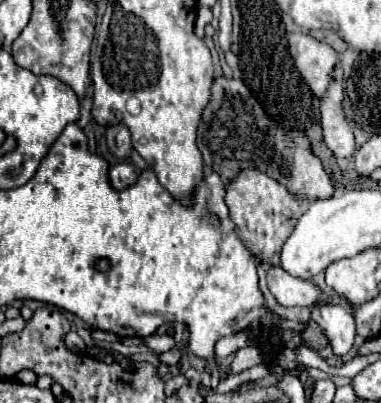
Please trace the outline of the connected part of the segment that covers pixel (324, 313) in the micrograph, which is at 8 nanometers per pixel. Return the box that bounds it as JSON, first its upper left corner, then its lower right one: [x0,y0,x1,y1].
[311,305,355,357]

